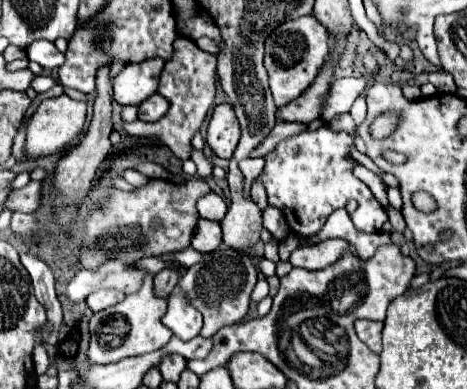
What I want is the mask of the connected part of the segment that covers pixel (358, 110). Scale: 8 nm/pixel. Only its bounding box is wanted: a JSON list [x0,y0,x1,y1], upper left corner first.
[351,94,367,126]

